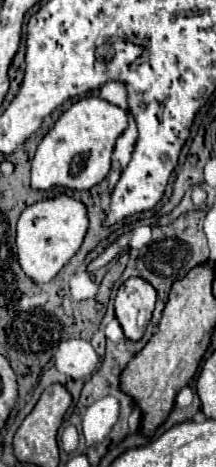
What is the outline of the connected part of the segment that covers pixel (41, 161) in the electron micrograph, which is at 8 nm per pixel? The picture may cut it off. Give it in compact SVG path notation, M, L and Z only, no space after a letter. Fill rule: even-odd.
M89 95L75 101L53 125L53 129L41 139L31 167L31 187L69 187L89 189L103 181L111 169L111 153L117 137L127 127L127 111L97 97Z

